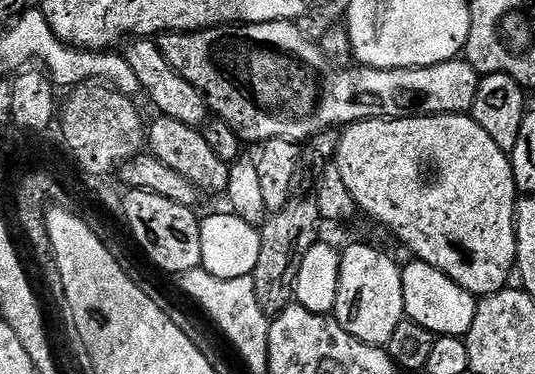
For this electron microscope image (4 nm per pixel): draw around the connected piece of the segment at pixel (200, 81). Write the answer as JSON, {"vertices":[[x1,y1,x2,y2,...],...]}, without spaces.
{"vertices":[[266,21,256,25,236,23,189,33,165,33,158,38,157,44,163,58,203,94,210,112,218,120,229,123,244,143,273,139,306,143,318,133,355,125,358,121,437,113,466,114,481,80,481,74,465,59,420,69,370,69,368,65,335,69,326,61,318,44,303,34,298,24,289,21]]}

